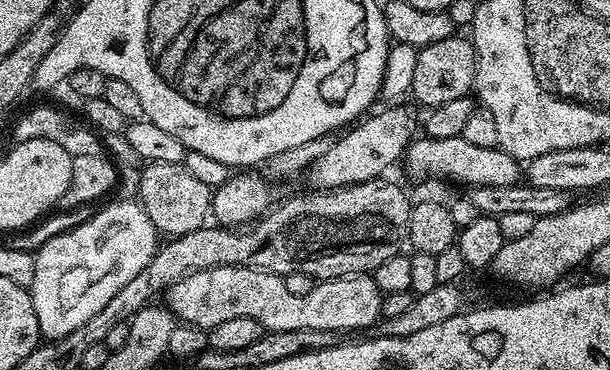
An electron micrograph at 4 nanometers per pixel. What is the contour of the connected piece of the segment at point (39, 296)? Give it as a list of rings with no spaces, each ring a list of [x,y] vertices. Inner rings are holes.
[[[136,201],[108,204],[89,220],[51,238],[35,252],[31,295],[35,318],[39,318],[39,330],[46,341],[63,338],[95,318],[135,274],[146,268],[157,252],[159,231]]]

